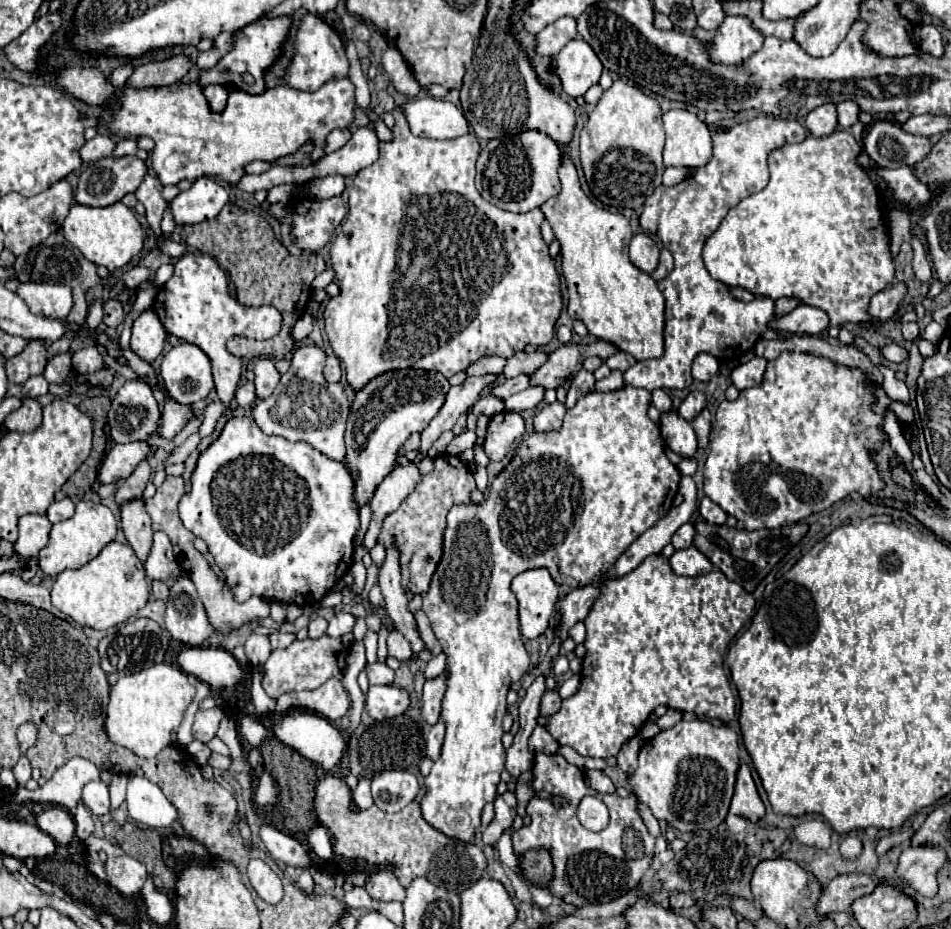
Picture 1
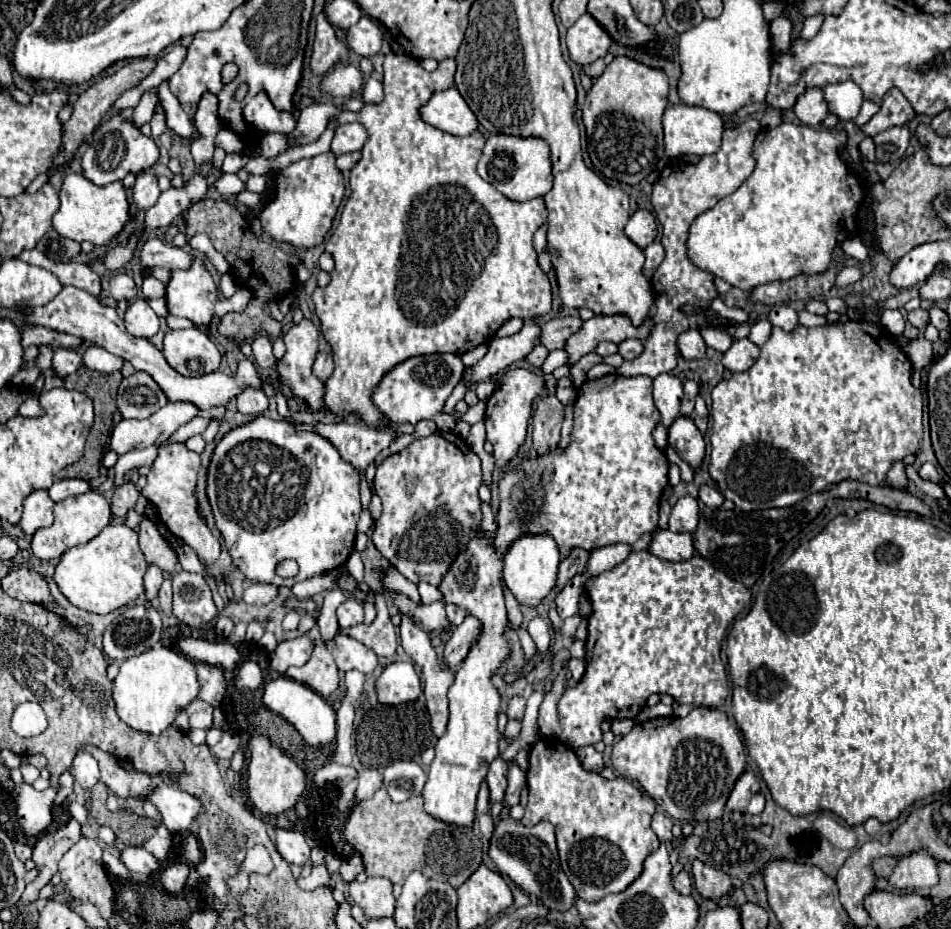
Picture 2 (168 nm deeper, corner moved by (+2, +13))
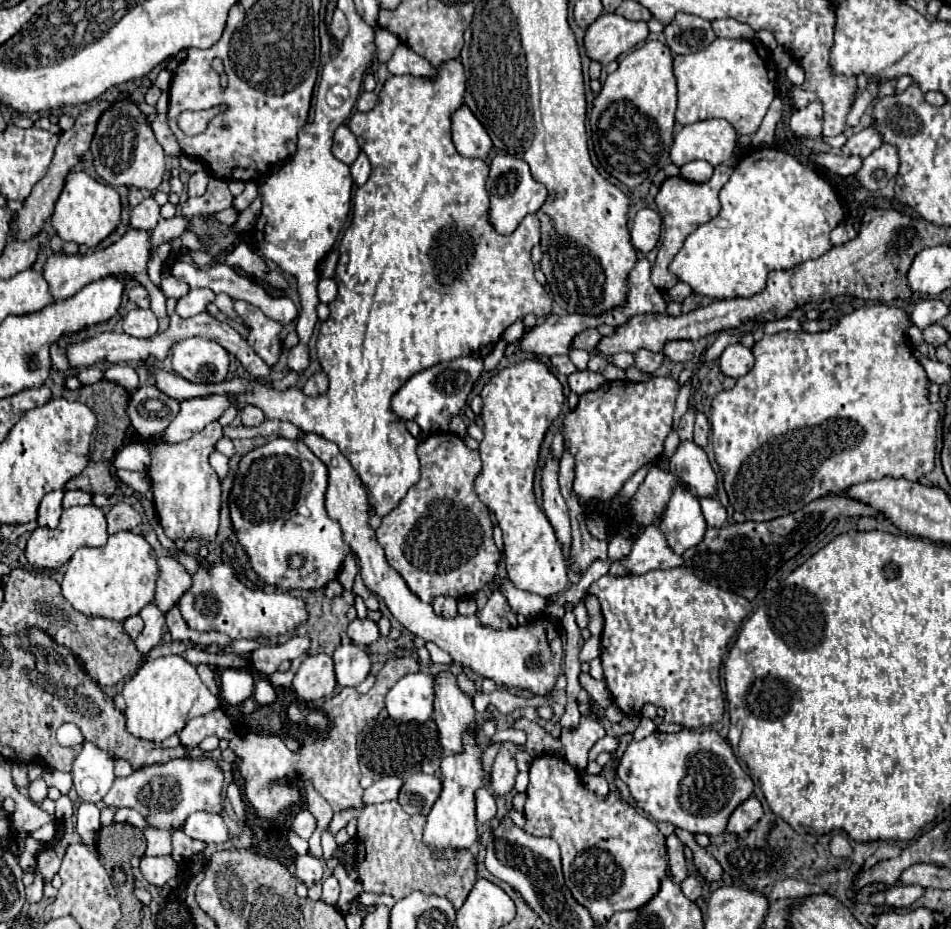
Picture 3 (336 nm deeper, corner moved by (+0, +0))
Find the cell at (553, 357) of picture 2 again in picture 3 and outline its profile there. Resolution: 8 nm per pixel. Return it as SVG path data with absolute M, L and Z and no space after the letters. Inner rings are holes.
M573 349L573 351L569 353L569 357L571 357L571 361L575 361L577 369L579 369L579 371L583 371L583 369L587 369L587 363L589 363L591 353L589 353L589 351L585 351L585 349Z

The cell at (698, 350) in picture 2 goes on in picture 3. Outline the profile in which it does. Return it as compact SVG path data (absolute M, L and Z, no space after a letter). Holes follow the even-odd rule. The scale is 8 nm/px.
M669 341L665 343L663 347L663 355L669 357L671 361L681 361L681 363L687 363L693 359L693 343L691 341Z

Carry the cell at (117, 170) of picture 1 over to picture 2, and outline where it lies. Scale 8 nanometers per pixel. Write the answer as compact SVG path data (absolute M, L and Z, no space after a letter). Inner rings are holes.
M113 114L107 122L103 122L95 132L93 132L93 142L89 144L87 152L81 158L83 166L83 176L91 180L97 186L107 186L111 182L123 180L127 174L139 174L143 170L149 170L159 158L159 148L157 144L143 136L129 120L123 120L119 114Z

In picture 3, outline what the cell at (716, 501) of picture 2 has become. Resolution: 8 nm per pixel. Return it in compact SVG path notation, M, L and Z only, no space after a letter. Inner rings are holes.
M705 497L705 499L699 499L701 501L701 509L703 509L703 515L709 523L709 527L723 527L727 523L727 509L713 497Z

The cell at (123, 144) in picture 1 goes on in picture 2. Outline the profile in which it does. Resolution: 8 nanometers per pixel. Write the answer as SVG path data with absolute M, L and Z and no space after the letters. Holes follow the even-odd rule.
M143 94L141 96L141 102L135 108L133 118L131 118L131 122L133 122L135 128L141 128L143 124L147 124L151 120L153 110L155 110L155 104L157 104L157 96L155 94Z

